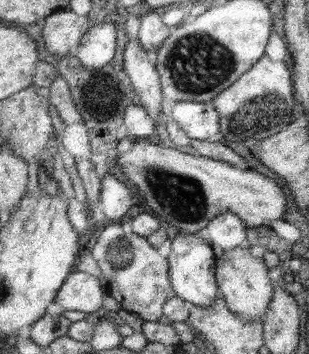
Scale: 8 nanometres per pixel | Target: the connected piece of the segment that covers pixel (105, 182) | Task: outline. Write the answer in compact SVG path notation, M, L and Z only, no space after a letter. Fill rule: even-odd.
M105 173L102 179L101 196L106 218L111 222L127 219L129 210L133 208L134 191L135 188L129 188L115 176Z

